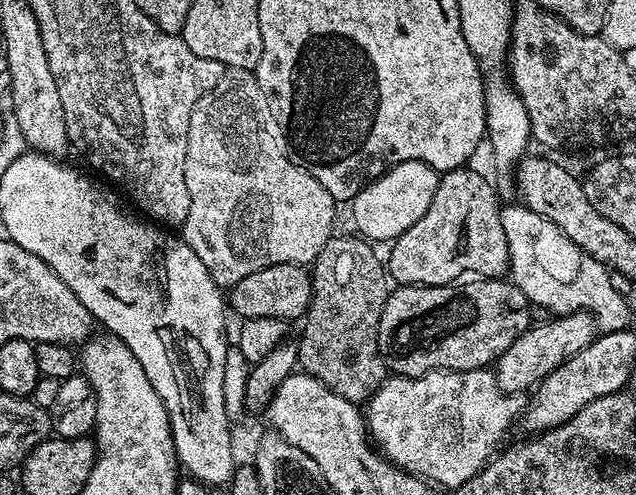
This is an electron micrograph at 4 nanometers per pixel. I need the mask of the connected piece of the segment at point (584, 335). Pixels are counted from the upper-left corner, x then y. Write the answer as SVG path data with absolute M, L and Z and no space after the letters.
M571 312L565 316L556 316L546 324L533 323L496 359L494 371L498 386L504 392L524 394L535 389L540 381L545 380L558 366L562 366L578 350L586 350L590 342L598 335L596 319L589 312Z

